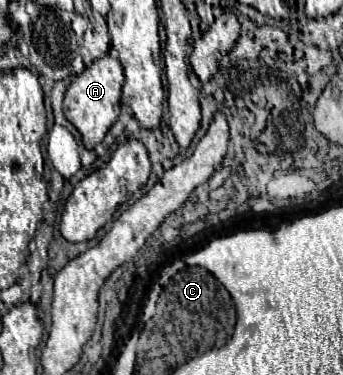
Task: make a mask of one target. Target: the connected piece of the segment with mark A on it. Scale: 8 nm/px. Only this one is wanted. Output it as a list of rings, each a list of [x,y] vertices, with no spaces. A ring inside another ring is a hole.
[[[103,55],[89,67],[85,67],[85,71],[79,73],[75,81],[67,87],[63,99],[63,113],[79,129],[87,149],[93,149],[97,143],[101,143],[111,125],[117,121],[121,111],[121,85],[123,67],[119,59],[113,55]]]

